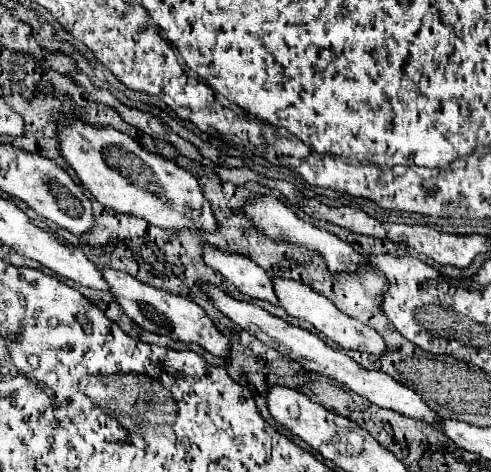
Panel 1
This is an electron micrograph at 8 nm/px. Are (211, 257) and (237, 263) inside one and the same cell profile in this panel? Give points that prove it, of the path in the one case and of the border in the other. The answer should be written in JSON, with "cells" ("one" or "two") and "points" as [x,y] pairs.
{"cells":"one","points":[[224,262]]}

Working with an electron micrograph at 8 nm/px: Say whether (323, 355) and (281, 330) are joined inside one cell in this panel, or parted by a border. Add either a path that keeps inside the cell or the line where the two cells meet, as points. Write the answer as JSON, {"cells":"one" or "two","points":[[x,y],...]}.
{"cells":"one","points":[[301,346]]}

